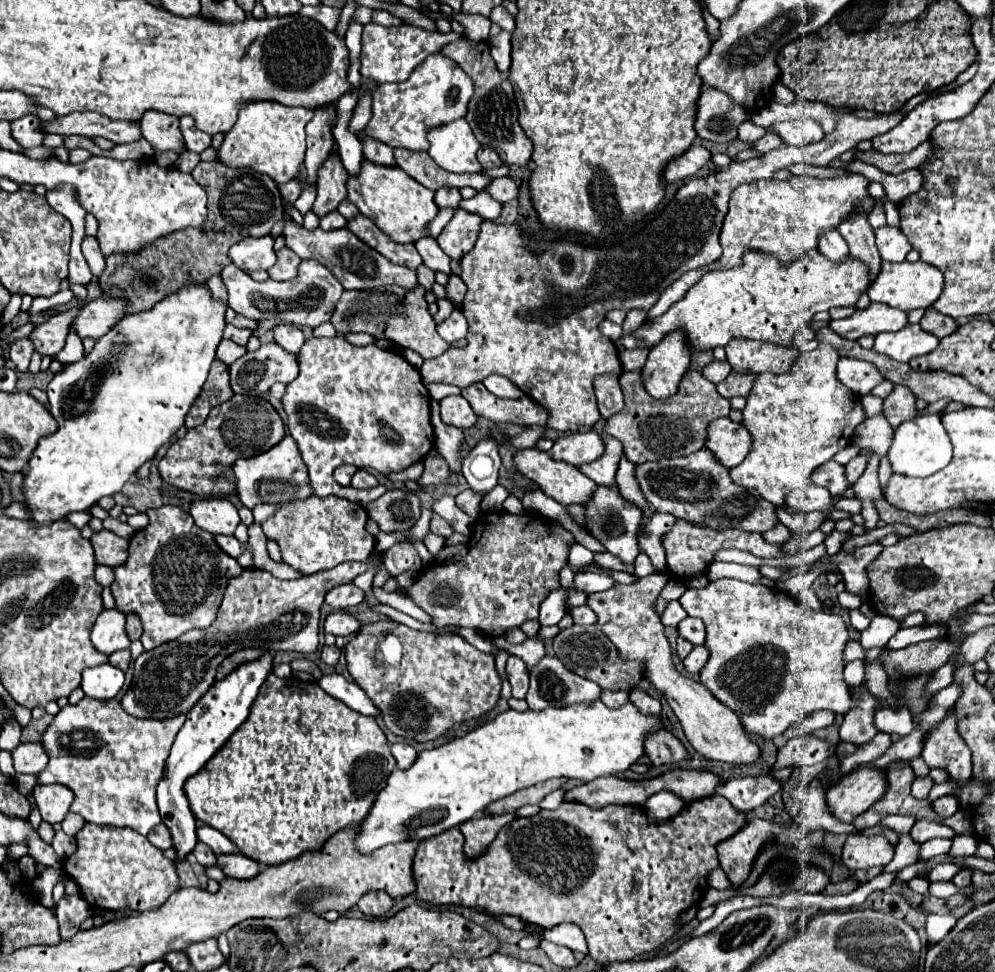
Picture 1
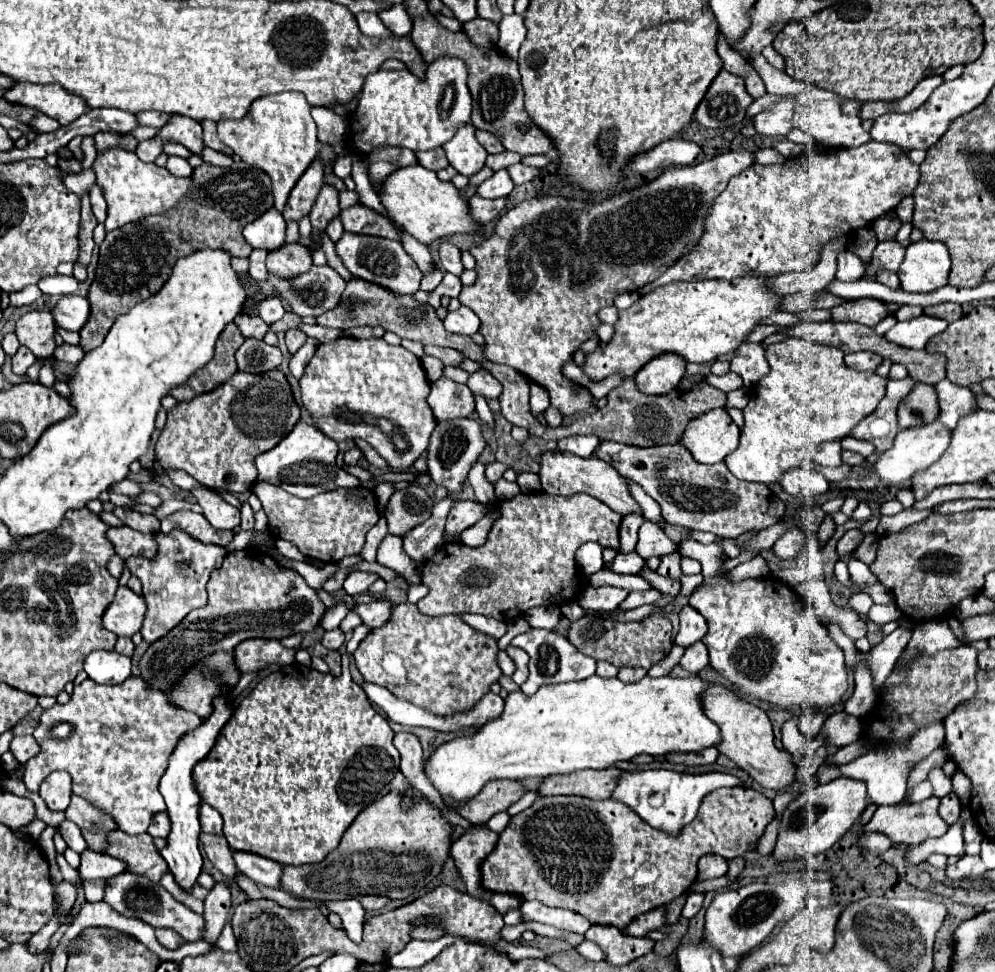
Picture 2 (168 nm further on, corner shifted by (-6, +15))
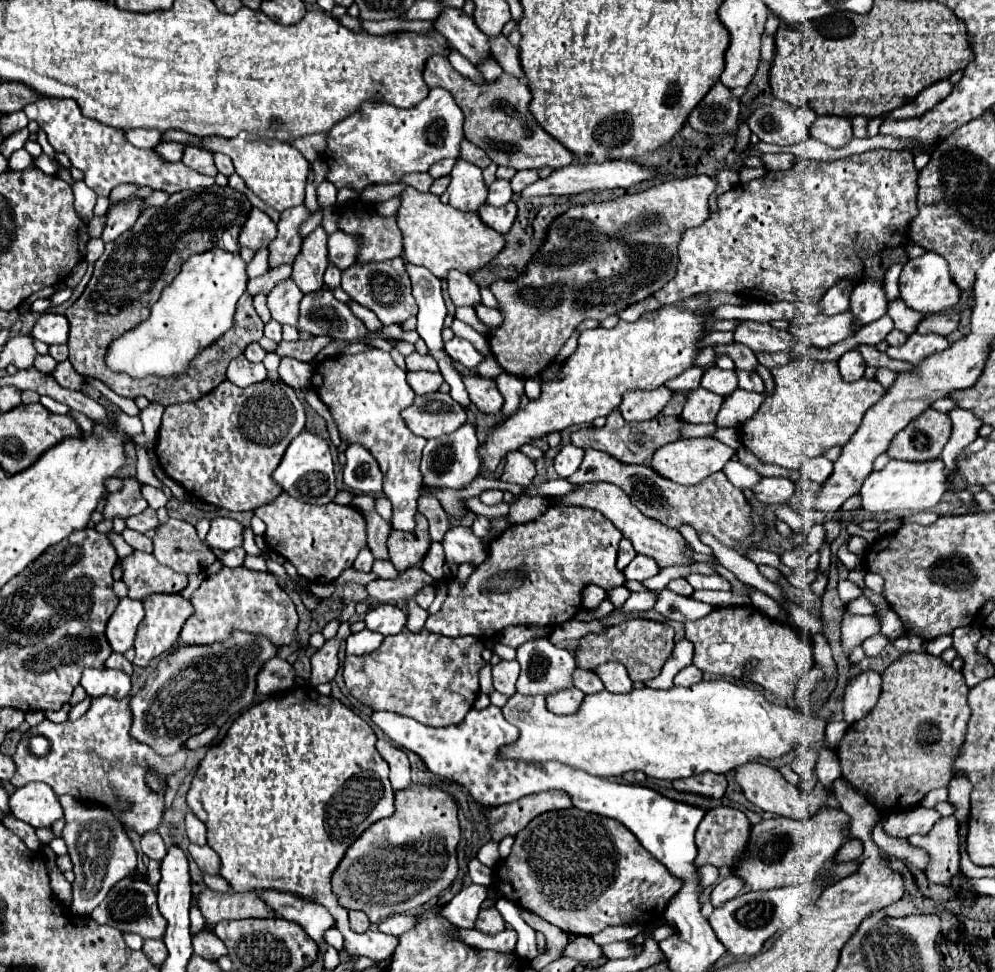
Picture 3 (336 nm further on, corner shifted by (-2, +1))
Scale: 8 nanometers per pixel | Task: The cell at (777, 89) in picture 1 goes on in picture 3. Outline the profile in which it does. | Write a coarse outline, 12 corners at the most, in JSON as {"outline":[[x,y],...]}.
{"outline":[[773,36],[761,40],[761,60],[771,64],[775,50]]}

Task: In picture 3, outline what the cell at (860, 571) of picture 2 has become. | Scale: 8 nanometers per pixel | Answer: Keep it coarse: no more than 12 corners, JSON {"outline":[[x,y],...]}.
{"outline":[[845,544],[839,548],[841,564],[849,572],[863,568],[863,556],[849,552]]}

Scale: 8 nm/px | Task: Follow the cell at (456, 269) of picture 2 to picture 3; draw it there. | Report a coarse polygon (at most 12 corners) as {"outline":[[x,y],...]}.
{"outline":[[459,270],[447,274],[455,306],[481,302],[479,286]]}

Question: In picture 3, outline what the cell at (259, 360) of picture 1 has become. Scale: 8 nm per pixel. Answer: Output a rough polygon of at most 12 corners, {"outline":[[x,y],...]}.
{"outline":[[243,354],[231,360],[227,380],[247,388],[267,378],[263,362],[247,362]]}

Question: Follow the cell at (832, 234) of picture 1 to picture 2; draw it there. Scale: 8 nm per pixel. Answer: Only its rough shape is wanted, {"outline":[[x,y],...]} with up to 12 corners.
{"outline":[[857,254],[837,256],[837,274],[841,282],[861,280],[865,264]]}

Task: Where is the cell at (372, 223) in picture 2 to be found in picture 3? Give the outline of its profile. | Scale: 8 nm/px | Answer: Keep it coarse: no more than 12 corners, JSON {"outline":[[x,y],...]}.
{"outline":[[329,236],[329,260],[345,270],[355,262],[355,238]]}

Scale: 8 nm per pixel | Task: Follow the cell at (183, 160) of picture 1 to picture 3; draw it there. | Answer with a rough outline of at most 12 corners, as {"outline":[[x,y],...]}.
{"outline":[[163,142],[155,152],[163,160],[177,162],[183,156],[185,144]]}

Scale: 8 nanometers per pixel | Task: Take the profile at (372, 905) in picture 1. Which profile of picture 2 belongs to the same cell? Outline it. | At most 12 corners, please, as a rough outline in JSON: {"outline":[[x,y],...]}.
{"outline":[[361,896],[367,912],[383,908],[389,900],[383,896]]}

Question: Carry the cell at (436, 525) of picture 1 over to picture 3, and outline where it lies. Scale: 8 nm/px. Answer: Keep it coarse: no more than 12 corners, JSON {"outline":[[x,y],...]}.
{"outline":[[467,526],[443,536],[447,564],[487,558],[487,548]]}

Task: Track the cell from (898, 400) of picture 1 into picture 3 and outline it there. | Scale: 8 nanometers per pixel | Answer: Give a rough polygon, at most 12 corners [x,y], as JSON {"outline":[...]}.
{"outline":[[927,408],[889,444],[889,458],[933,460],[951,436],[947,414]]}

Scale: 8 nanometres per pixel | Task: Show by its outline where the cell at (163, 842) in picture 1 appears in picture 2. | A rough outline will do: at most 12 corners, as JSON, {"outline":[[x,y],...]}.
{"outline":[[167,812],[153,816],[147,834],[153,838],[167,838],[171,830]]}

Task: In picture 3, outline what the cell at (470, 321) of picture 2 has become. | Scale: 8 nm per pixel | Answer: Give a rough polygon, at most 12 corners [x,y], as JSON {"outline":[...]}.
{"outline":[[459,336],[445,342],[445,352],[469,370],[483,360],[475,346]]}

